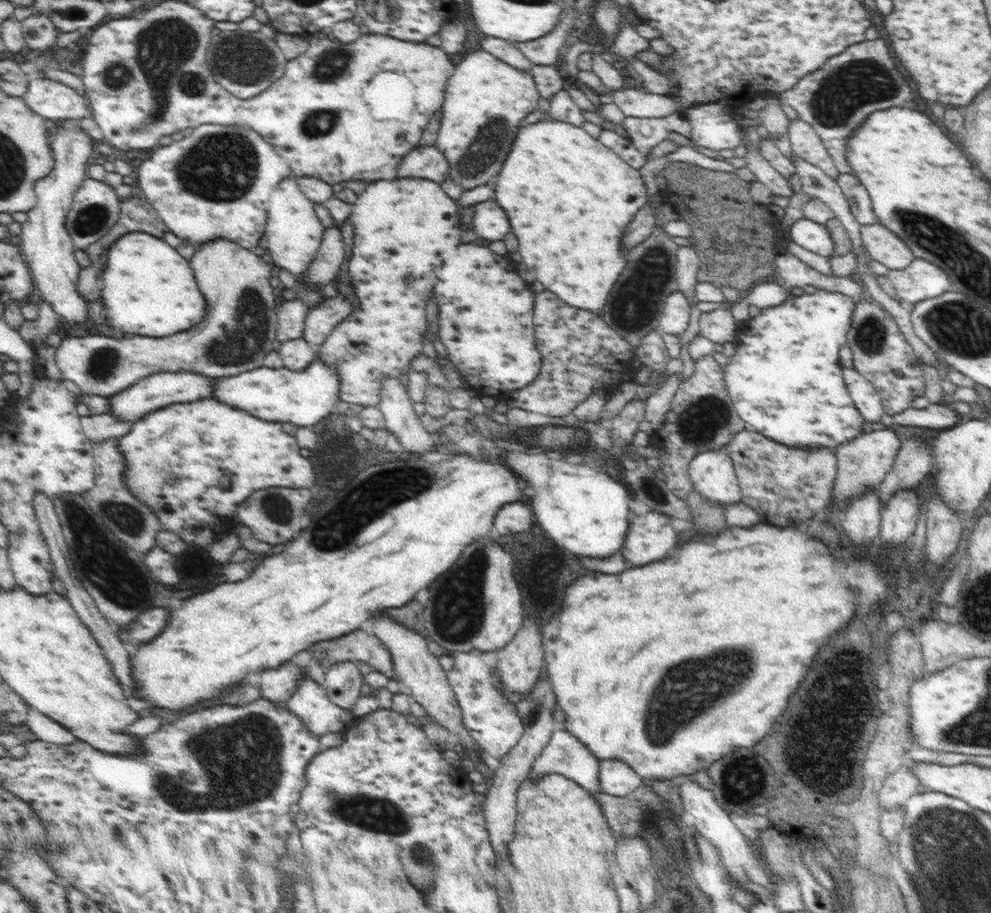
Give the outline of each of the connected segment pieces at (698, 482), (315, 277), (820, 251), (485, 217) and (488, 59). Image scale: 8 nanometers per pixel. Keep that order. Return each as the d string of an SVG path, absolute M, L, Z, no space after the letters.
M724 448L721 450L708 450L700 452L690 460L688 468L689 478L693 484L694 490L704 496L713 504L720 504L723 509L742 501L742 493L735 469L731 458L725 453Z
M340 223L325 228L319 250L303 274L303 284L309 288L322 288L337 278L340 264L346 258Z
M804 217L792 224L789 236L798 246L810 252L824 257L835 256L831 234L823 224Z
M494 199L474 205L474 232L486 240L502 240L510 232L506 212L494 202Z
M474 52L462 58L447 82L441 106L441 126L435 142L435 147L446 157L449 164L449 178L462 186L464 191L494 181L494 176L500 172L508 152L513 147L524 117L538 108L538 98L540 93L530 72L518 70L488 52Z

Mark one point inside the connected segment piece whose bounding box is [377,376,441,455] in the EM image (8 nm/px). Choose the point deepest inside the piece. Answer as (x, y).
(397, 409)

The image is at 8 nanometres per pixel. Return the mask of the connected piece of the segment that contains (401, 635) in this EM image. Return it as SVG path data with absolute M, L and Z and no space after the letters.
M376 612L372 616L372 622L374 622L372 632L390 651L396 679L409 688L413 700L421 704L435 722L459 736L464 748L472 750L470 747L475 746L476 754L482 758L483 752L479 749L479 745L463 725L462 709L458 704L455 692L452 690L452 685L448 682L447 672L442 669L437 657L429 649L428 640L417 631L406 628L396 620L385 616L384 613Z

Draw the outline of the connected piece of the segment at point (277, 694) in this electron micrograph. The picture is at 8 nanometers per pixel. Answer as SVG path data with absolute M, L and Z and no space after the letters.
M296 663L266 669L259 675L261 698L273 703L287 701L291 694L294 694L304 673L306 673L306 667L298 667Z

